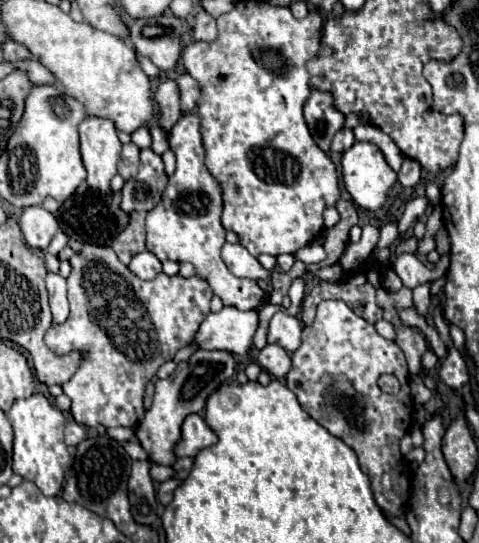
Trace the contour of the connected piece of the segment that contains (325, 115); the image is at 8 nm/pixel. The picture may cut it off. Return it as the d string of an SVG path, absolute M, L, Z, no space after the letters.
M312 91L310 99L304 105L304 119L316 145L328 153L328 145L332 137L344 125L344 115L332 105L332 95Z

